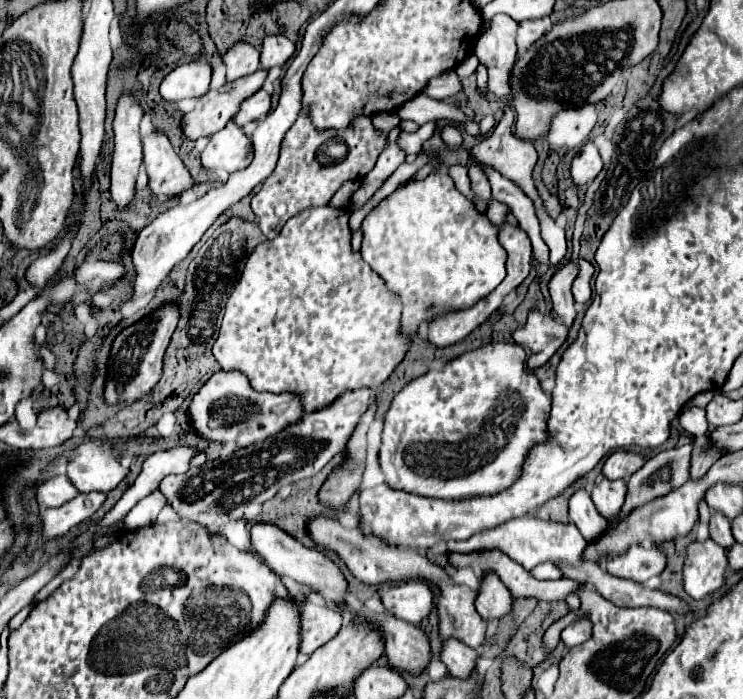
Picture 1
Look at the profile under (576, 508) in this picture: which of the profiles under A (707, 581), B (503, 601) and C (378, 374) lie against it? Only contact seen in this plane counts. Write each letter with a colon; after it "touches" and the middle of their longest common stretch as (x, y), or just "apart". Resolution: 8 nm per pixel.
A: apart
B: apart
C: apart

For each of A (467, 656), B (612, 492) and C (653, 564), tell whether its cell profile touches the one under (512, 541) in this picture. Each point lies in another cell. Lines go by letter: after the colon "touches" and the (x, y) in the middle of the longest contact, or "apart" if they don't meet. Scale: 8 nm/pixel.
A: apart
B: apart
C: touches (621, 577)

